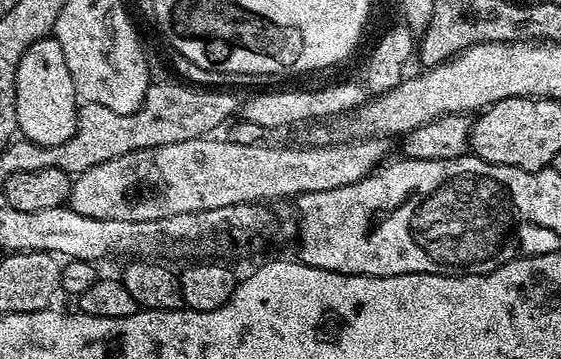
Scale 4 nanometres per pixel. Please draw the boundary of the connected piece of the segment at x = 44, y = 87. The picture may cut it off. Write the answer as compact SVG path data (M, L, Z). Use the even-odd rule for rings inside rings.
M41 38L20 56L20 64L16 68L16 120L18 134L41 146L55 146L64 144L64 140L71 138L76 132L78 107L80 99L76 92L76 84L72 84L72 72L68 72L68 60L64 60L64 48L55 38Z

